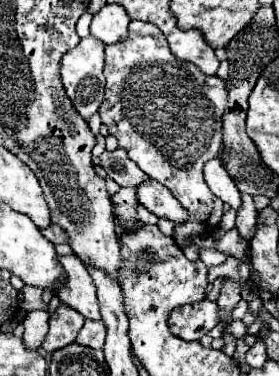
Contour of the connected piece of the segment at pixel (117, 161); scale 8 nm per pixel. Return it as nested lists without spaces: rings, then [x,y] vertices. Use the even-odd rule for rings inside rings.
[[[123,149],[103,151],[99,159],[107,175],[121,187],[137,187],[147,179],[147,175],[135,163],[131,163],[131,159],[127,159],[127,153]]]

